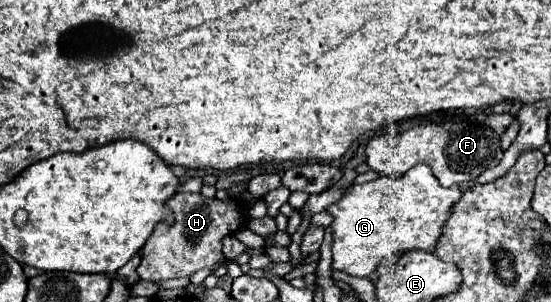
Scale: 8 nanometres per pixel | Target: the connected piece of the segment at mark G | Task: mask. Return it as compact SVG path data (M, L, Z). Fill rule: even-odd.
M426 164L410 168L402 178L378 176L372 182L346 188L344 196L326 208L334 216L330 224L332 268L348 276L368 278L384 258L396 252L434 252L448 212L460 196L458 186L440 186Z

